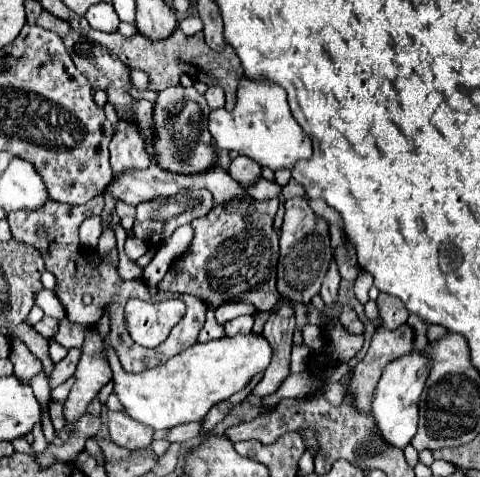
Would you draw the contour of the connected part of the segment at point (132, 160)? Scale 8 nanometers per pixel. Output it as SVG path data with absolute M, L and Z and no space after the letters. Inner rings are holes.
M121 121L115 125L113 139L109 143L109 153L111 153L111 167L113 173L119 173L123 169L143 169L151 165L149 153L145 151L145 139L139 135L139 127L135 123Z

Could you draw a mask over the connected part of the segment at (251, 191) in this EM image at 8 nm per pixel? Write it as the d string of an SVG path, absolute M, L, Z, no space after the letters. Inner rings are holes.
M259 179L259 183L255 183L255 187L243 187L247 191L247 195L251 195L253 199L259 199L259 201L267 201L271 197L277 197L281 195L281 187L277 183L271 183L267 179Z

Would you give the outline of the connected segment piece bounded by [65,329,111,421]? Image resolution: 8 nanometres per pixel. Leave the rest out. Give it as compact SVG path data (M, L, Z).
M91 329L85 335L85 343L81 345L81 359L75 371L75 385L65 401L65 417L67 421L83 415L87 405L97 397L103 385L111 381L111 367L107 363L107 351L103 351L101 335Z

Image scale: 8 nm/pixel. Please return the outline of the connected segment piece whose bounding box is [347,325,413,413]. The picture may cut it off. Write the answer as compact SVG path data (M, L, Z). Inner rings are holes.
M403 325L397 331L387 331L383 327L375 331L367 355L353 367L353 379L347 389L347 395L357 407L357 411L369 413L371 395L383 373L383 367L411 353L411 349L413 349L413 331L409 325Z

